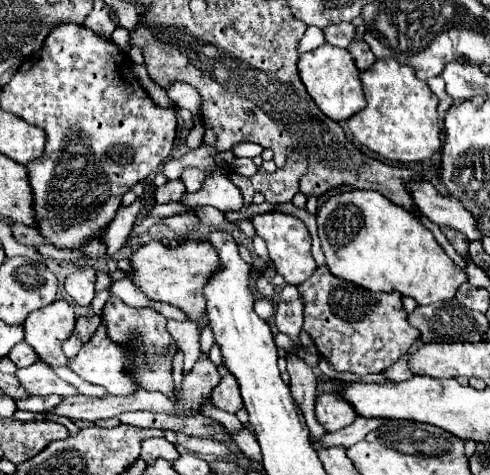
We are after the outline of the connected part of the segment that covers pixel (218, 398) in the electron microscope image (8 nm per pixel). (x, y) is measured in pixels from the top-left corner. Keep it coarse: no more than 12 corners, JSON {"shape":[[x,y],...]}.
{"shape":[[232,374],[222,376],[212,390],[218,410],[236,414],[242,406]]}

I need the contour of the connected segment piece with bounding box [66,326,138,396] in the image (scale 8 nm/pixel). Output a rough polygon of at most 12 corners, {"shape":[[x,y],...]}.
{"shape":[[100,326],[66,366],[108,394],[138,388],[124,372],[128,350]]}

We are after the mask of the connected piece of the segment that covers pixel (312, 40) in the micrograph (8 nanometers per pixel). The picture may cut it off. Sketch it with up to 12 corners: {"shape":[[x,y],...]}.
{"shape":[[308,26],[298,42],[298,52],[324,44],[322,30]]}

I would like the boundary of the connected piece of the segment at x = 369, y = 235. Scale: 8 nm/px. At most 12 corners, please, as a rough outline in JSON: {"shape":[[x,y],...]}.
{"shape":[[346,190],[318,208],[334,276],[418,304],[468,280],[412,212]]}

